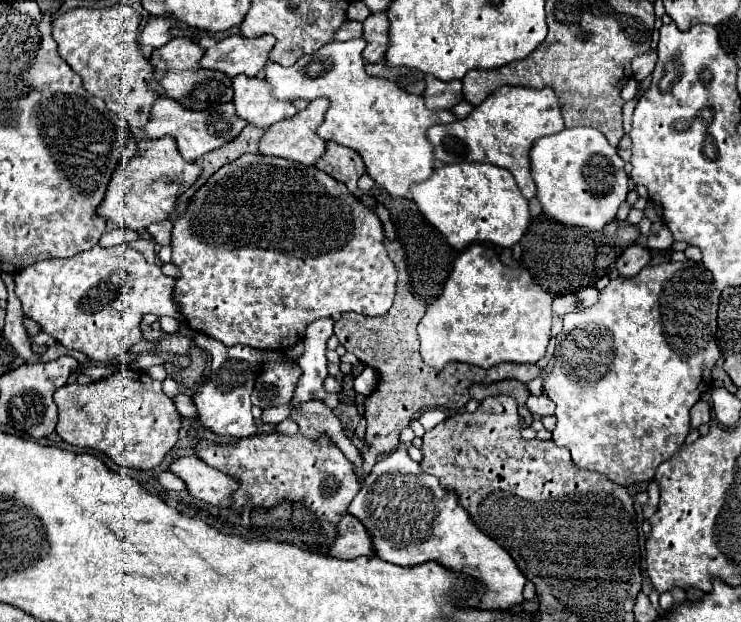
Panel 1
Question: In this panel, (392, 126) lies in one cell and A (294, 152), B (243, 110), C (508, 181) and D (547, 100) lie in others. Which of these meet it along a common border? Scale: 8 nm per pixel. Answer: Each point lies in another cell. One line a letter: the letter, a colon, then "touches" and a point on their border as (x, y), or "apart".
A: touches (324, 116)
B: touches (275, 97)
C: touches (420, 181)
D: touches (430, 142)

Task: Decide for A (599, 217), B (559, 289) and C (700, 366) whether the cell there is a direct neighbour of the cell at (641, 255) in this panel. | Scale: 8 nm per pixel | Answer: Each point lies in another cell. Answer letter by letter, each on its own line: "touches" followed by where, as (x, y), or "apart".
A: apart
B: touches (622, 252)
C: touches (634, 275)

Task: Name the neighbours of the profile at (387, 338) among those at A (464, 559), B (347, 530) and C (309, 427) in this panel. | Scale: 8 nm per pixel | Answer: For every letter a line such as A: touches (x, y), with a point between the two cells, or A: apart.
A: touches (392, 452)
B: apart
C: touches (362, 460)

